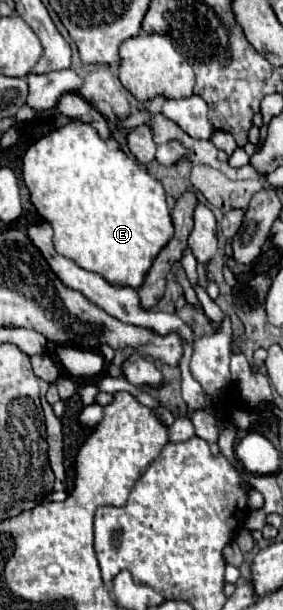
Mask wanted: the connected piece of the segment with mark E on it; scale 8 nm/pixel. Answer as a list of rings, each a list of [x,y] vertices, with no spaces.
[[[71,119],[67,125],[53,129],[25,151],[23,181],[37,213],[55,231],[55,251],[77,261],[83,269],[103,275],[113,285],[139,287],[153,263],[153,257],[157,257],[173,237],[173,223],[163,185],[151,177],[141,163],[125,155],[113,138],[101,139],[97,131],[81,119]]]

